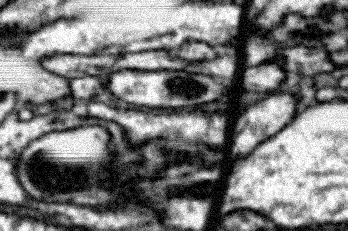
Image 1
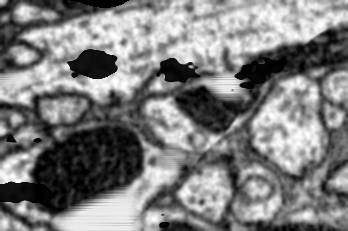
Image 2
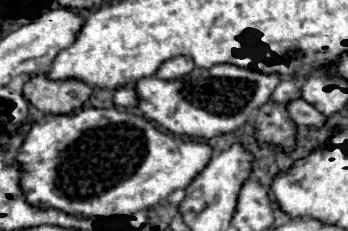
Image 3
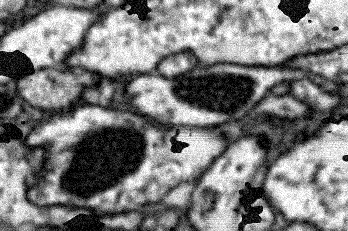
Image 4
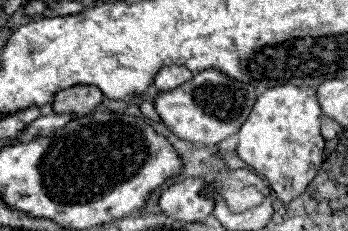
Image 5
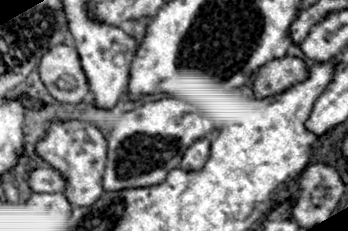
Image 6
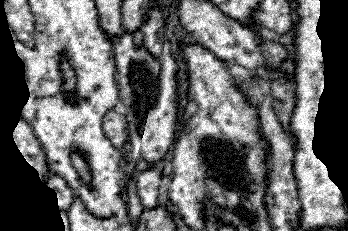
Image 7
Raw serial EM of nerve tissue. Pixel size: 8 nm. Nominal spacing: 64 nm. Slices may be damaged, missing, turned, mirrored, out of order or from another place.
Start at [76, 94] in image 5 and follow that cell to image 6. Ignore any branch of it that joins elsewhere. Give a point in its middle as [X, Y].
[279, 74]

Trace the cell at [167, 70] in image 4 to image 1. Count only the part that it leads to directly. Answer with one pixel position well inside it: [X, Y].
[193, 51]

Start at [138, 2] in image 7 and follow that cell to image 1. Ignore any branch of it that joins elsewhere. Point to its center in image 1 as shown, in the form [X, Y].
[266, 79]

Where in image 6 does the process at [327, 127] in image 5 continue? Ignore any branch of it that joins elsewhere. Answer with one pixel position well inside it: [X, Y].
[43, 179]

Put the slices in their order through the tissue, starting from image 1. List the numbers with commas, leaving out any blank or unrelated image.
1, 7, 4, 3, 6, 2, 5

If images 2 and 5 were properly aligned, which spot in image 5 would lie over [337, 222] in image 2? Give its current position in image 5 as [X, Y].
[328, 230]

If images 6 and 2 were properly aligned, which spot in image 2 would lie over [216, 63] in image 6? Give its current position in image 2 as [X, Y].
[103, 150]

